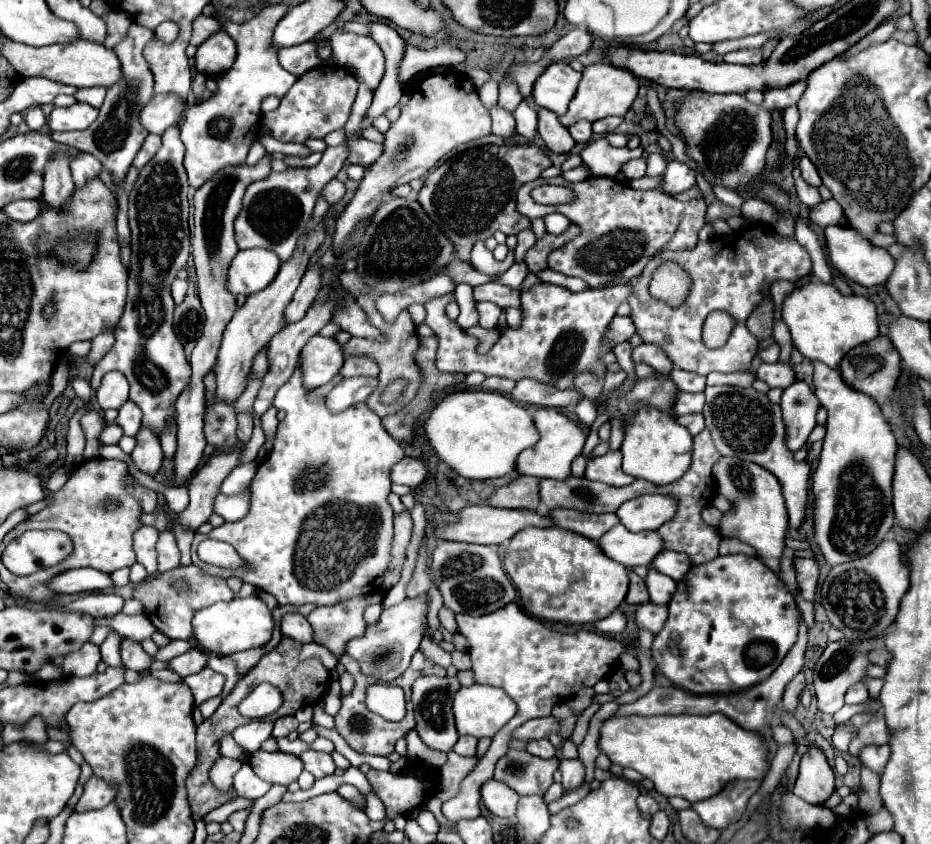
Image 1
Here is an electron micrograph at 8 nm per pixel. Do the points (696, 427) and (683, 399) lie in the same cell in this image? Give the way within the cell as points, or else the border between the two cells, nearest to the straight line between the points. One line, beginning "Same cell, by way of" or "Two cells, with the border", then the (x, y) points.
Two cells, with the border (677, 417), (689, 413), (702, 413)

